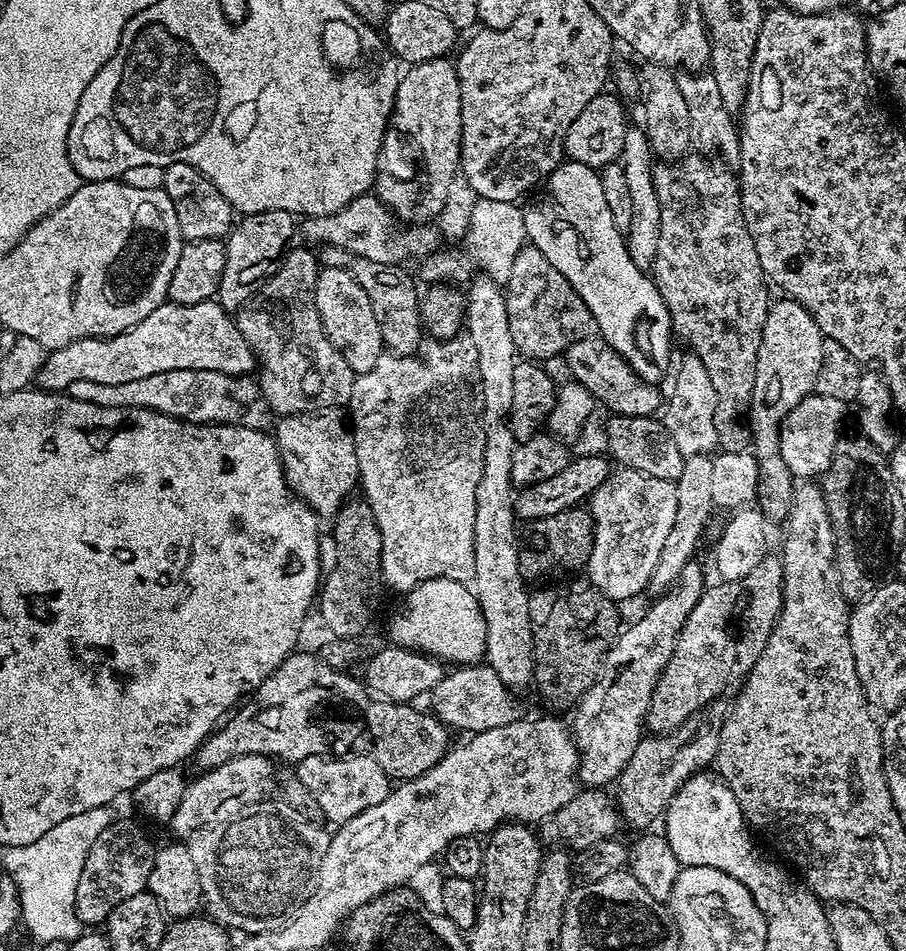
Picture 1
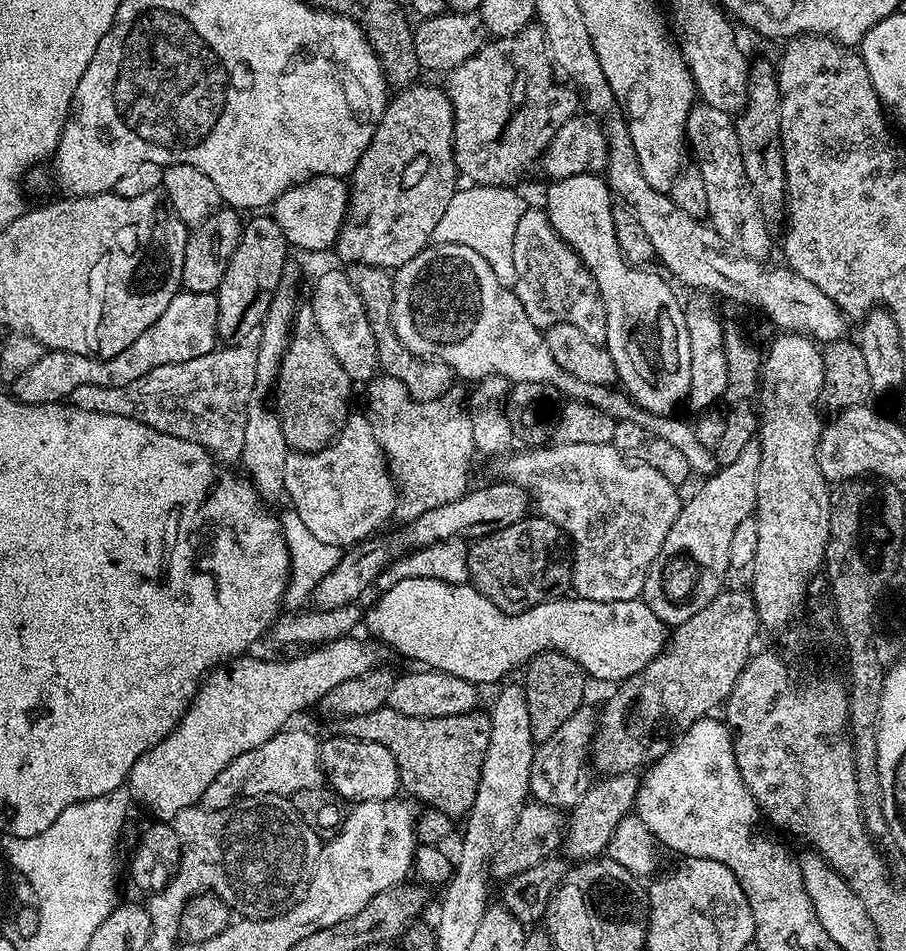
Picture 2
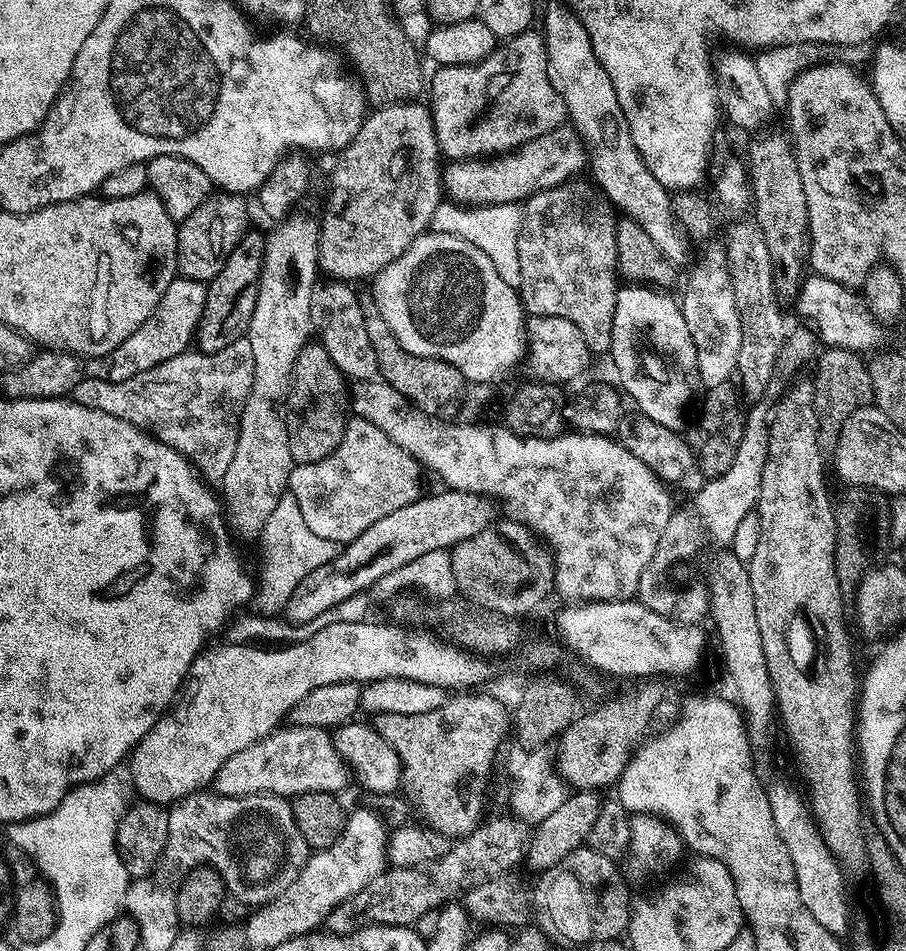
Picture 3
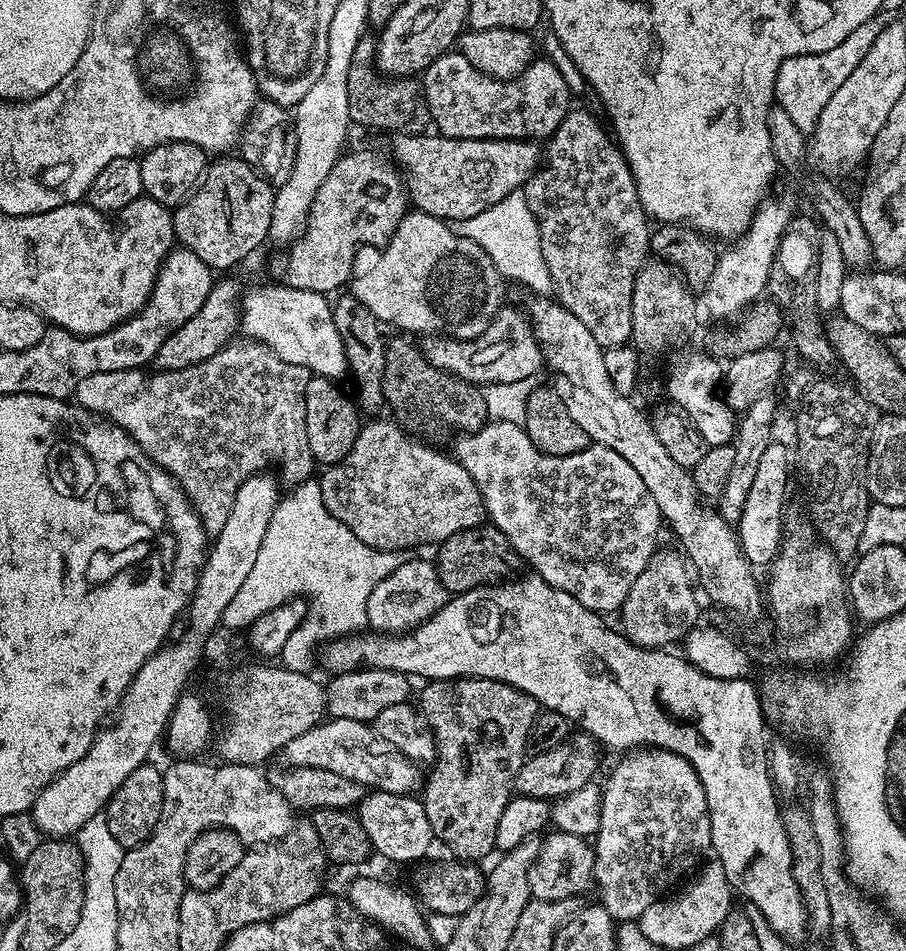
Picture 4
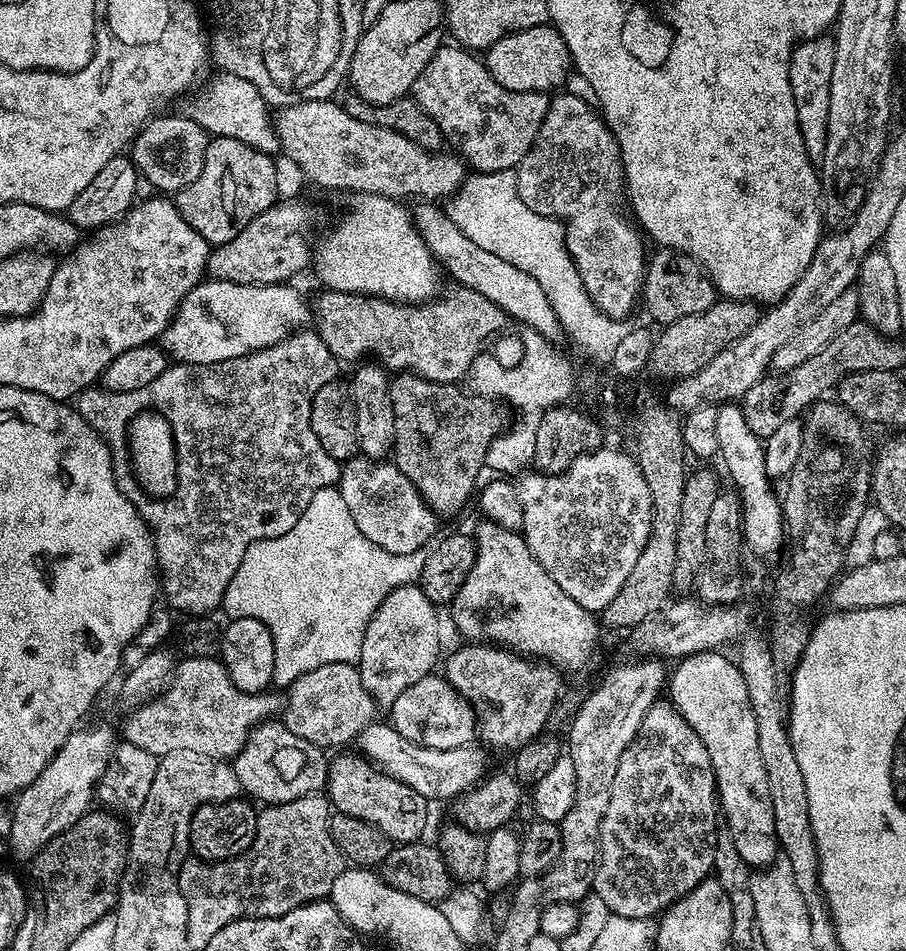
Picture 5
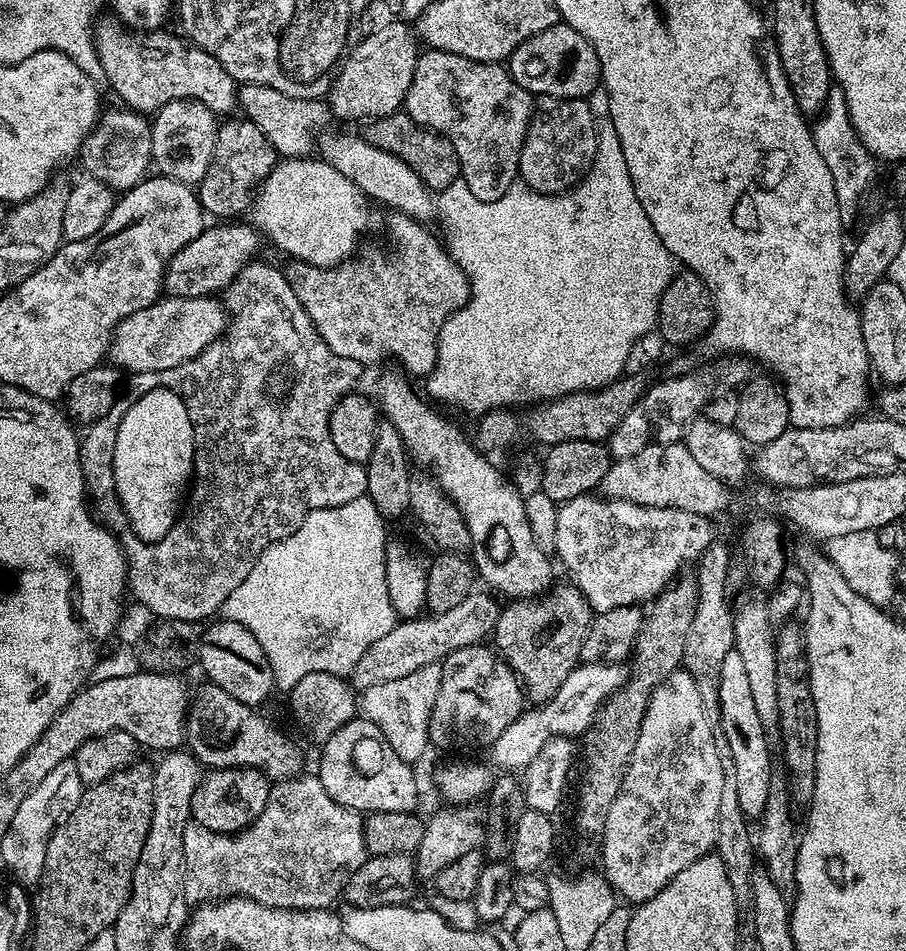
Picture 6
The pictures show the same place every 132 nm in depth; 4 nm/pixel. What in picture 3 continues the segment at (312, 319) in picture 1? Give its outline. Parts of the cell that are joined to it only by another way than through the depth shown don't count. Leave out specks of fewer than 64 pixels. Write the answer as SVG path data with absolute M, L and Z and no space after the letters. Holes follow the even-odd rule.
M319 342L305 344L298 354L288 395L282 404L293 465L322 462L342 442L350 419L350 392L344 376Z

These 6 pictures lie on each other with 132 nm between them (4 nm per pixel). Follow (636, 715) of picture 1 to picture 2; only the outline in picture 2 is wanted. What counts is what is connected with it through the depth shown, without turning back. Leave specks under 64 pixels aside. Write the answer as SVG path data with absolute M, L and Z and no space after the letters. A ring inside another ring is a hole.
M581 706L573 716L566 718L566 722L562 722L562 726L558 726L556 733L535 745L528 779L528 791L535 803L571 810L582 798L582 794L586 794L590 787L590 745L596 735L597 723L597 713L592 713L588 706Z

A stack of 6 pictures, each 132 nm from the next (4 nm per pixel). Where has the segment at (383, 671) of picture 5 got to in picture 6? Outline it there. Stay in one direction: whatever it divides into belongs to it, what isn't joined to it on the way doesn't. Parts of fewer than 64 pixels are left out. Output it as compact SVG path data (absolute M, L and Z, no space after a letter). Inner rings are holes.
M440 662L422 666L422 670L414 670L414 674L406 674L406 678L378 682L359 693L358 708L363 719L374 722L374 726L382 730L394 754L398 754L398 758L402 758L407 764L415 765L416 760L422 759L430 743L428 723L432 717L434 702L438 698L443 669L443 663Z

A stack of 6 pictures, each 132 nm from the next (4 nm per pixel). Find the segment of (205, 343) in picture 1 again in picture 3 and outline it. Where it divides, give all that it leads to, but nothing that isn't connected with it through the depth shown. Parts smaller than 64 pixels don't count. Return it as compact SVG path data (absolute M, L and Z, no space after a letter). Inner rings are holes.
M183 278L172 280L170 286L166 286L166 294L162 294L158 306L154 306L154 314L150 314L150 318L146 318L146 322L142 322L142 326L138 326L138 330L134 330L134 334L130 334L130 338L126 338L126 342L122 342L122 346L118 346L106 358L89 359L88 369L84 369L79 356L41 351L33 355L26 366L3 373L3 395L9 400L55 400L71 394L86 372L90 376L107 378L110 382L126 382L126 378L134 378L134 374L146 374L146 370L154 370L154 366L170 362L170 358L189 351L202 318L202 310L206 306L207 293L205 281Z

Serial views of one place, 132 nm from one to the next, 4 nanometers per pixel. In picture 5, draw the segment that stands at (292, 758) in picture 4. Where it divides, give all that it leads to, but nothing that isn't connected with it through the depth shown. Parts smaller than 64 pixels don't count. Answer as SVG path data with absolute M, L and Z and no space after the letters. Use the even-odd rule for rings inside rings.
M373 722L361 731L358 737L359 744L359 755L363 756L365 760L372 761L385 776L393 776L398 778L398 782L406 782L406 786L410 786L412 790L422 794L430 802L436 802L436 800L455 801L456 797L464 795L469 788L479 784L486 776L484 767L487 766L488 760L484 757L485 749L483 747L480 747L481 749L476 748L475 743L458 746L454 750L434 750L410 742L410 738L402 738L402 734L398 734L398 730L392 727L391 723L384 722L384 724L380 724L380 722Z

